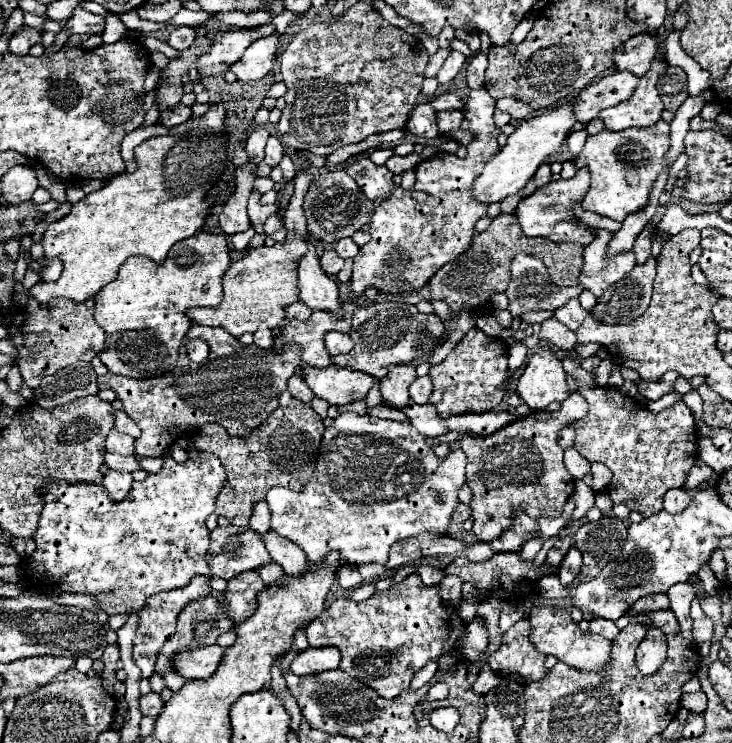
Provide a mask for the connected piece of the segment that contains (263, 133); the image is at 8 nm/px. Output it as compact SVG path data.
M257 126L253 130L253 134L249 134L247 144L245 144L245 152L247 152L247 156L249 156L251 162L259 164L263 160L263 154L265 154L263 150L265 150L267 138L269 138L269 132L267 132L265 126Z

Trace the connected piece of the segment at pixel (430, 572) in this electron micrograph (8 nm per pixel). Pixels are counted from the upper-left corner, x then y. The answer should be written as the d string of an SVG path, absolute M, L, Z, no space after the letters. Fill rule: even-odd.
M425 564L417 566L417 574L421 576L421 580L423 580L425 586L429 586L429 584L439 584L439 582L443 580L443 576L445 576L445 572L443 572L441 568L425 566Z

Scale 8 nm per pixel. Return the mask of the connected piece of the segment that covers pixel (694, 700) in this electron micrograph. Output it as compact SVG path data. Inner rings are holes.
M705 692L683 694L681 696L681 706L685 706L691 712L705 712L705 708L707 708L707 696L705 696Z

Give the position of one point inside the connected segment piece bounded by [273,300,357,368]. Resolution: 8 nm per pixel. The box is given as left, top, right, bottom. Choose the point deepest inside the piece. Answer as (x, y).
(308, 334)

